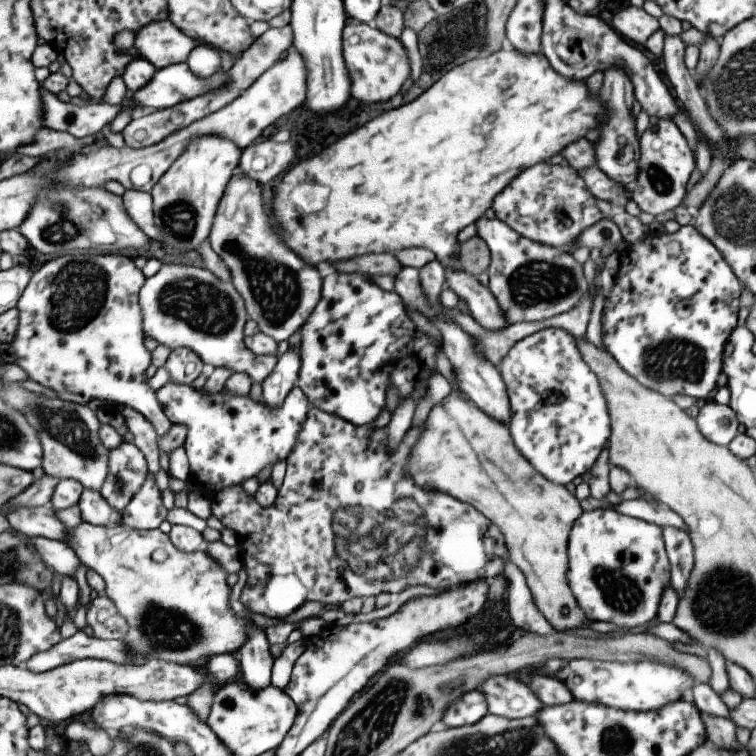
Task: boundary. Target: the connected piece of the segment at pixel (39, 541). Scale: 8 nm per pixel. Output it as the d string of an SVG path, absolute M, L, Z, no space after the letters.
M42 537L31 538L40 560L59 576L74 578L80 561L63 542L56 542Z

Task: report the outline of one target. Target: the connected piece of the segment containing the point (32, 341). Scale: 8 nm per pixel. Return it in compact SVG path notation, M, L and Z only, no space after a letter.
M65 254L65 256L57 256L57 258L45 262L39 270L32 273L29 283L25 286L15 306L18 313L18 326L14 340L9 345L13 351L13 363L27 374L27 379L48 387L57 395L57 399L77 405L88 405L90 400L97 399L101 402L111 402L111 406L127 406L135 412L139 412L155 428L158 438L171 424L161 411L156 392L149 387L148 380L145 377L145 370L150 365L150 353L143 346L145 334L142 330L142 315L138 304L138 293L145 280L141 270L135 268L133 260L125 256L119 256L119 254L101 254L99 256L93 254Z

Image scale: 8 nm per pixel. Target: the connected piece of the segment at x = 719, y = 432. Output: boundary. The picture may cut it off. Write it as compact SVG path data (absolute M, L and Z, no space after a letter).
M713 400L698 403L699 412L694 418L699 433L710 442L726 446L738 433L739 422L729 406L721 406Z

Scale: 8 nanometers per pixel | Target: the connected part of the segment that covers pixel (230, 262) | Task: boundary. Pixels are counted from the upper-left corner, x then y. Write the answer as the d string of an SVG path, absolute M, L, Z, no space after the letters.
M235 172L227 182L207 240L213 253L227 268L231 285L243 300L247 318L259 322L260 331L272 335L273 340L278 343L289 338L305 323L319 301L322 288L321 276L317 274L317 270L313 266L301 262L301 258L297 258L287 246L283 246L283 242L279 240L275 230L271 228L267 214L263 214L259 184L248 178L245 173Z

